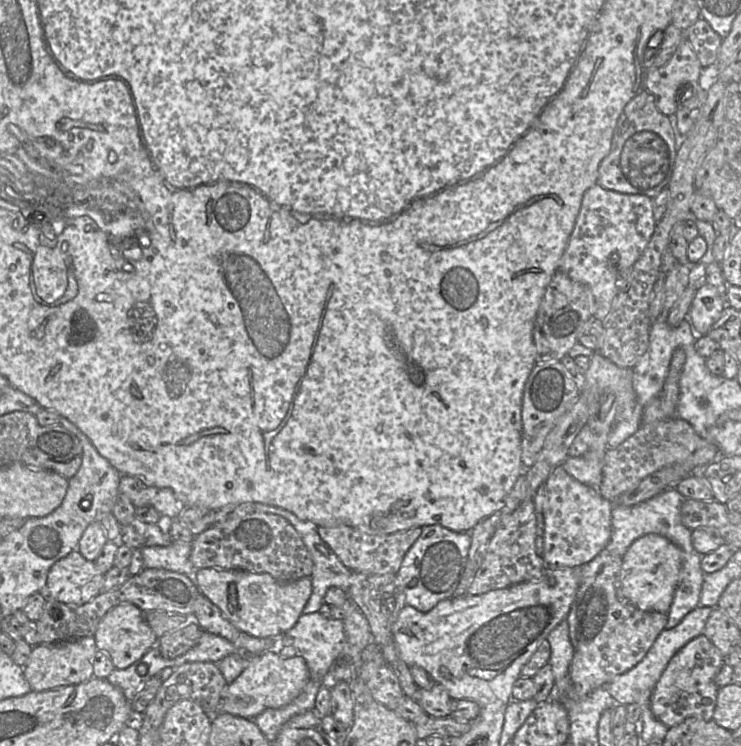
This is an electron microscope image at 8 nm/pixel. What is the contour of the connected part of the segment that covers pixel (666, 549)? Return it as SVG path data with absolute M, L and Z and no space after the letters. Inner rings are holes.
M658 534L636 539L622 557L621 589L623 595L643 611L668 613L682 566L681 549Z

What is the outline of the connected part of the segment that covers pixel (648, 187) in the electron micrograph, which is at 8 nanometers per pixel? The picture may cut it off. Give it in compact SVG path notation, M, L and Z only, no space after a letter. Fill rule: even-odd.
M642 90L633 97L618 120L610 153L602 160L597 184L622 194L654 198L668 187L677 151L677 141L668 116L656 107L654 97Z

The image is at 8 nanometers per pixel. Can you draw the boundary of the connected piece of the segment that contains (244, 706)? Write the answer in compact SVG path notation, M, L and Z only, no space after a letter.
M271 651L253 655L242 673L222 690L217 712L253 719L268 708L291 703L304 690L308 680L309 670L300 655L285 658Z

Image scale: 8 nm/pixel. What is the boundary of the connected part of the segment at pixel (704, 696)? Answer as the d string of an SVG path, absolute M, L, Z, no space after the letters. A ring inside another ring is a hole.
M704 634L689 641L672 657L655 685L651 697L654 716L668 728L689 717L712 720L719 689L715 677L724 662L718 648Z

